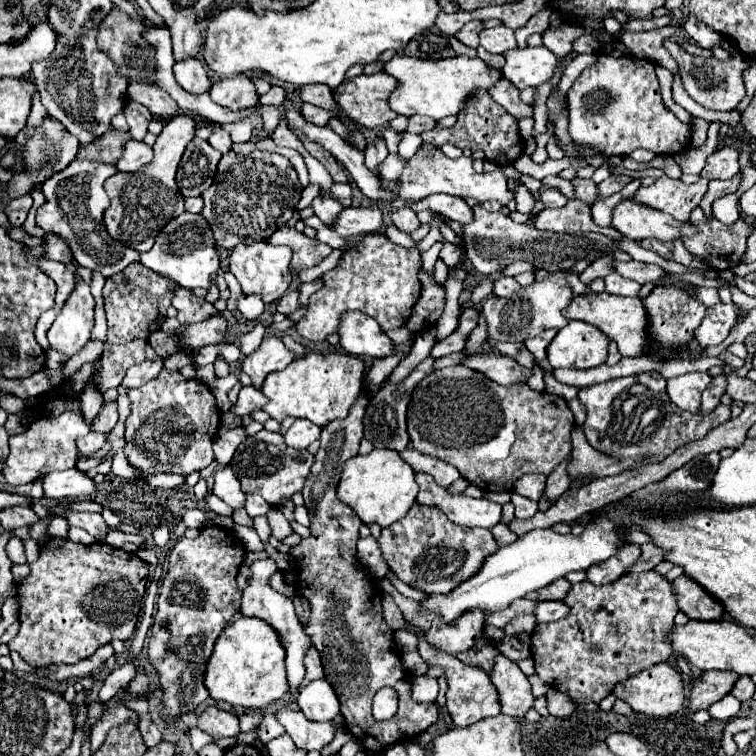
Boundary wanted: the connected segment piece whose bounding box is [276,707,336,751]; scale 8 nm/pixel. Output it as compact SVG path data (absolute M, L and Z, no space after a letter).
M280 707L276 711L276 719L286 729L286 733L292 737L298 749L304 751L320 751L324 745L328 745L336 733L336 725L328 723L314 723L304 717L298 709Z

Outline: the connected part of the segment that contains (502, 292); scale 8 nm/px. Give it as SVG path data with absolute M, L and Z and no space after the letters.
M502 275L502 277L496 279L496 283L494 283L494 293L496 293L498 297L510 297L510 295L516 293L518 289L520 289L520 283L518 283L514 277Z

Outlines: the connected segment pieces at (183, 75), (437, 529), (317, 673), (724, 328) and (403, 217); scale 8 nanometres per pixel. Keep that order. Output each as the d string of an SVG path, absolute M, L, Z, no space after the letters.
M196 57L174 61L174 77L178 85L188 93L204 93L212 87L204 63Z
M412 505L412 509L400 521L382 529L378 537L382 557L396 577L414 589L424 593L448 593L460 581L466 581L480 569L484 557L498 549L498 543L490 529L466 529L460 527L436 509L424 505Z
M310 649L304 657L304 665L306 665L306 677L302 683L314 681L314 679L324 679L324 669L322 669L322 661L320 661L320 653L314 649Z
M718 303L718 305L710 307L706 311L704 321L694 331L698 345L700 347L720 345L728 337L730 329L732 329L732 321L736 321L736 305L734 303L730 303L730 305Z
M400 209L400 211L394 211L392 213L392 221L394 225L404 231L404 233L412 233L420 227L420 221L416 217L416 213L412 209Z

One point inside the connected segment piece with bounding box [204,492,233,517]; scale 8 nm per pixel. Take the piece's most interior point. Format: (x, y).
(214, 503)

